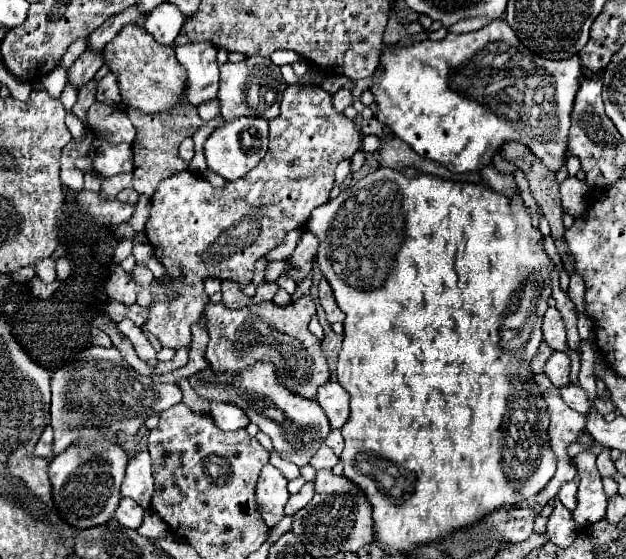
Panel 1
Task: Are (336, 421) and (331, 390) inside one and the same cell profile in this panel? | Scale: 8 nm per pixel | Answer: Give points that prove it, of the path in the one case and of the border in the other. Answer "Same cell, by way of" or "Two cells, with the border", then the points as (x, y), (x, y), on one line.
Same cell, by way of (331, 413), (337, 398)

